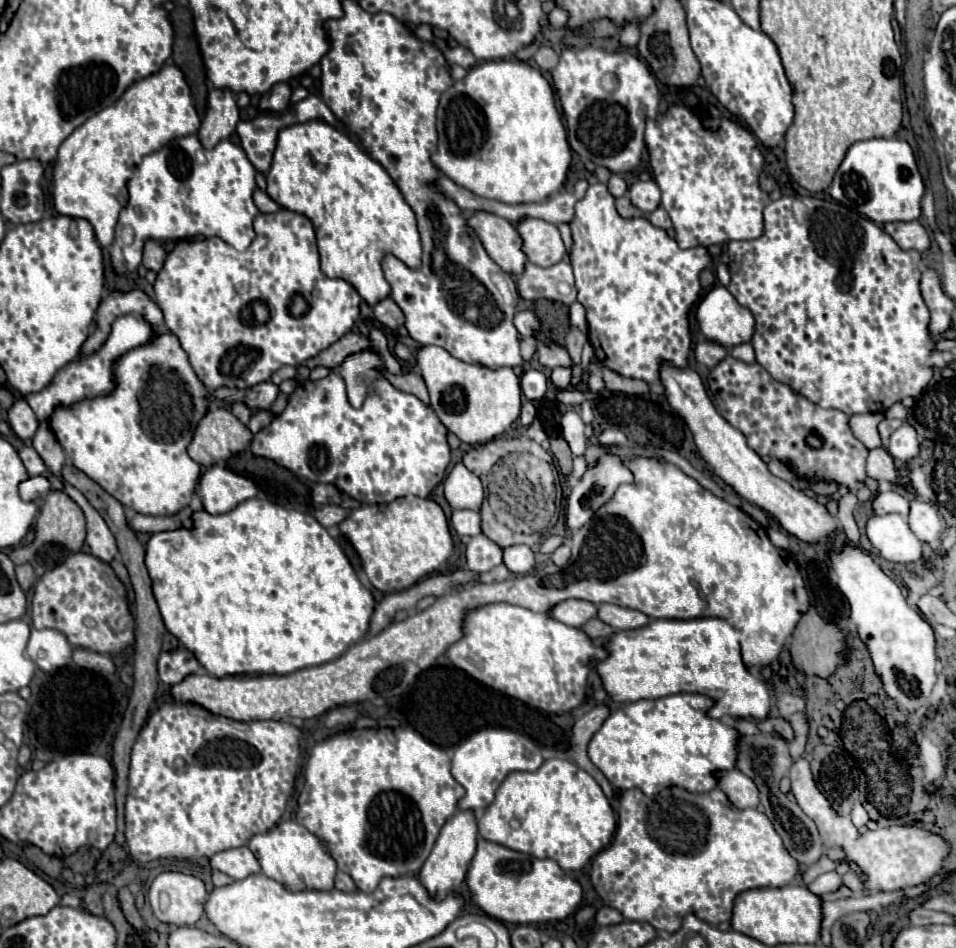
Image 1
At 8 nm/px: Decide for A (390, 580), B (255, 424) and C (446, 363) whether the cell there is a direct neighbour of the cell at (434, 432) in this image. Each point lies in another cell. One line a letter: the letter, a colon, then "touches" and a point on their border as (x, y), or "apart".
A: touches (397, 498)
B: touches (263, 427)
C: touches (437, 417)

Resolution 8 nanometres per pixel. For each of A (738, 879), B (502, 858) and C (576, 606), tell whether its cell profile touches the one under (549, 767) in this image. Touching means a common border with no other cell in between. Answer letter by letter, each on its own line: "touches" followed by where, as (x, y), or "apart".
A: touches (612, 836)
B: touches (526, 853)
C: apart

